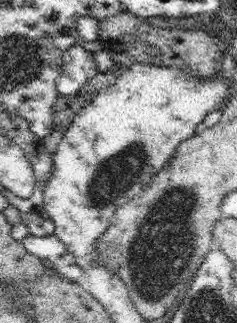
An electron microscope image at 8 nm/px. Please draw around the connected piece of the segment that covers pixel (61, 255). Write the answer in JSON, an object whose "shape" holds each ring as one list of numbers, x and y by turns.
{"shape":[[28,233,26,239,21,242,32,255,52,263,52,267,59,275,74,282,83,282,83,270,76,264,74,255,67,250,66,245,55,233,46,236]]}

